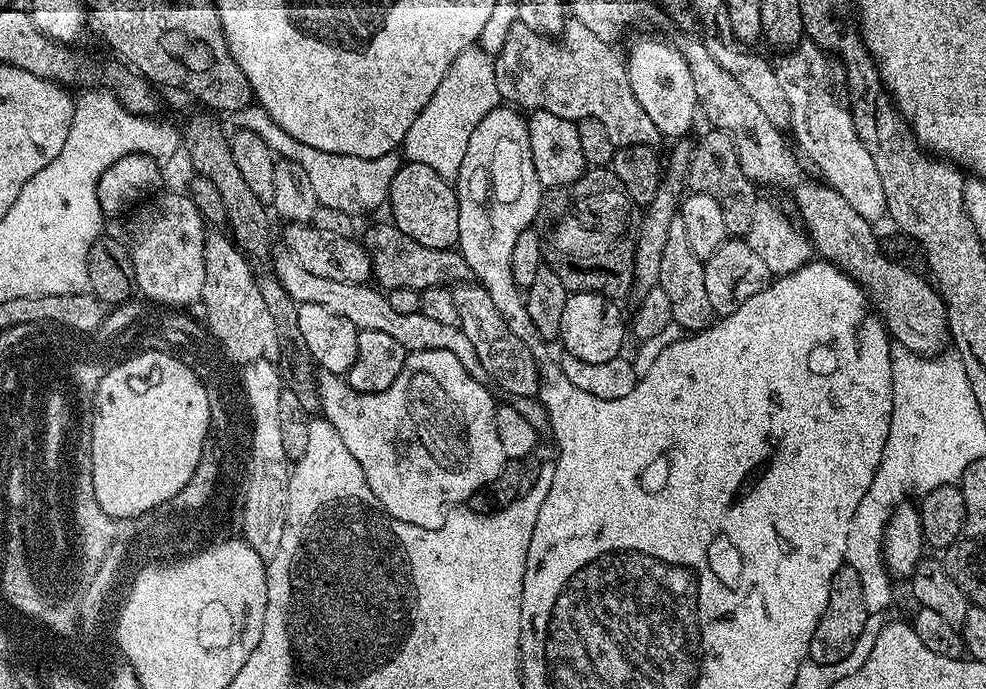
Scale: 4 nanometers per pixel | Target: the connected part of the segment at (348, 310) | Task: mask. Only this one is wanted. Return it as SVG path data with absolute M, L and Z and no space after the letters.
M281 254L276 260L274 275L278 282L295 300L297 305L313 304L314 306L326 306L326 310L334 310L342 318L346 318L358 330L382 330L382 334L390 334L408 353L421 352L422 350L450 350L462 366L471 376L480 378L484 376L484 368L480 365L478 354L474 352L474 346L470 338L458 326L442 326L426 314L415 312L414 314L397 314L390 307L387 295L379 287L368 284L351 284L350 282L334 282L334 278L318 278L318 274L310 274L302 262L298 262L293 256Z

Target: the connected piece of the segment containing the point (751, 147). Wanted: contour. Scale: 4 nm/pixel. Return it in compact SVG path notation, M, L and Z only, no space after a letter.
M692 34L681 35L679 39L682 58L686 58L686 66L690 66L690 79L694 82L699 115L703 119L705 116L715 131L726 134L726 138L734 142L734 154L738 154L738 166L742 166L742 174L746 174L746 178L750 178L757 186L773 184L776 188L792 188L800 220L804 223L803 231L815 255L829 264L835 264L864 291L868 303L888 329L889 337L899 347L919 356L941 355L950 337L948 315L940 293L927 279L924 281L906 265L891 260L880 249L872 233L873 221L862 218L862 214L853 210L850 202L846 202L838 190L829 188L819 179L800 180L797 153L788 150L781 129L775 128L770 118L766 118L762 109L745 94L742 86L738 86L736 79L727 70L722 70L722 66L718 66L718 61L707 52L703 40Z

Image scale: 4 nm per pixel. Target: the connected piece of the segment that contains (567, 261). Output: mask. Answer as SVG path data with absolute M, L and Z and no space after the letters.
M611 167L588 168L572 184L547 189L540 197L534 227L544 255L544 264L562 278L569 293L593 292L599 296L621 298L634 288L634 254L640 233L642 212L626 194L626 186L612 172Z

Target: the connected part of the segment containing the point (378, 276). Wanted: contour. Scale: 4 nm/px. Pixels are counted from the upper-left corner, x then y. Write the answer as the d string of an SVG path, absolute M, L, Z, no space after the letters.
M391 222L374 225L362 236L362 243L368 249L368 257L372 260L371 279L384 290L409 288L422 293L428 288L463 284L470 276L466 258L461 252L451 248L422 246L422 242L414 242L414 238L402 234L402 230L398 230Z

